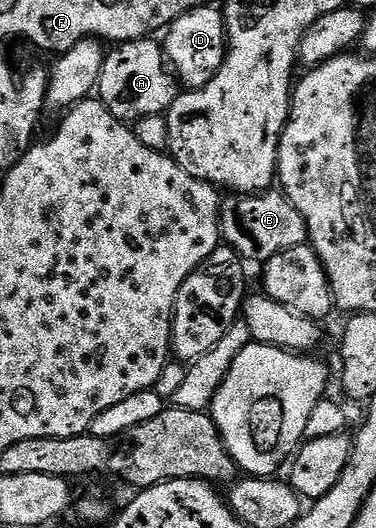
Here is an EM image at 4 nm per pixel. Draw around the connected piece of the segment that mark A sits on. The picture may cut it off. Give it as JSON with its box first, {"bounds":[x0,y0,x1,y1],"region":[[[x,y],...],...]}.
{"bounds":[96,39,180,122],"region":[[[157,39],[129,40],[105,53],[96,89],[97,99],[123,122],[137,122],[140,118],[161,116],[170,111],[172,102],[180,95],[180,85],[168,67],[166,53]]]}

